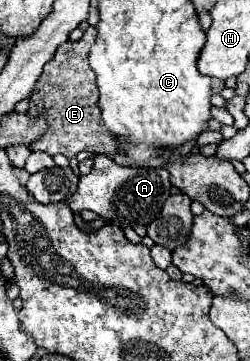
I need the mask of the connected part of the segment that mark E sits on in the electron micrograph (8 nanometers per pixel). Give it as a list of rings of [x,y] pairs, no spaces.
[[[88,27],[84,31],[84,37],[76,43],[66,41],[56,49],[56,55],[52,61],[44,65],[44,71],[40,79],[36,81],[32,99],[30,99],[30,115],[44,113],[48,121],[48,131],[42,139],[30,145],[32,151],[44,151],[48,155],[62,153],[68,159],[72,159],[80,151],[88,153],[116,153],[118,145],[112,133],[102,123],[100,107],[98,107],[98,87],[96,87],[96,75],[90,69],[88,53],[90,47],[96,41],[96,29]]]

